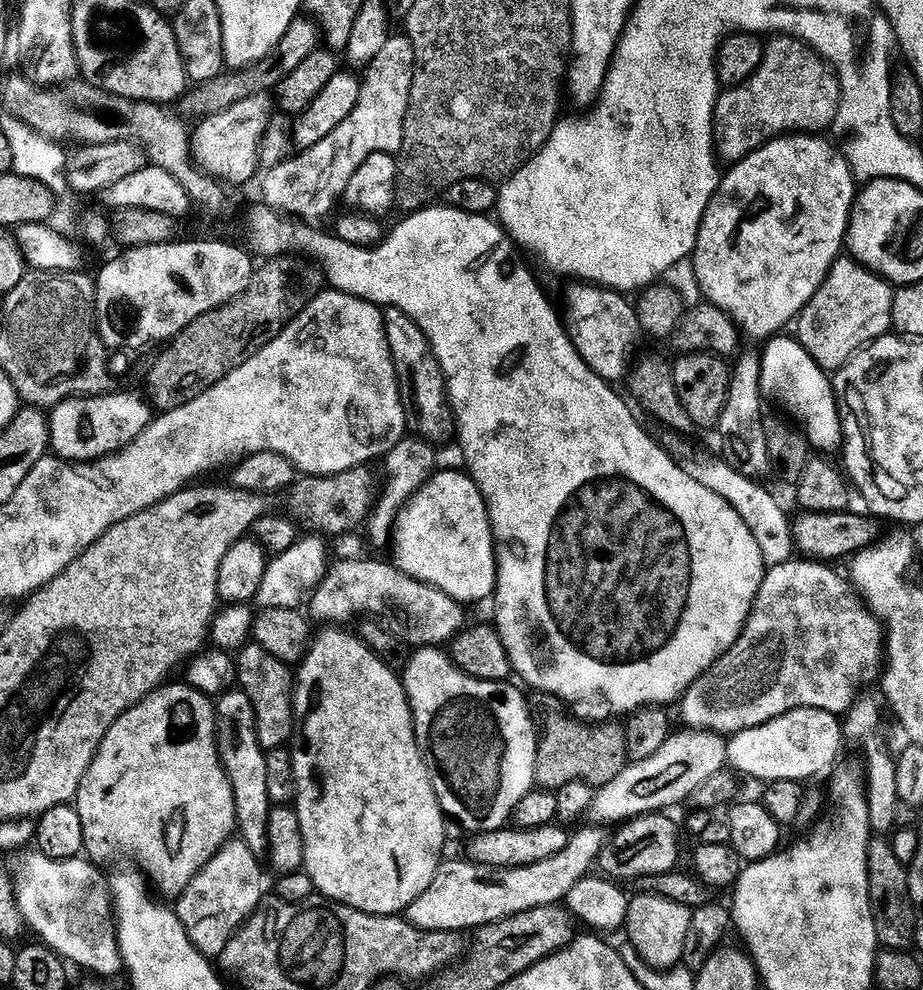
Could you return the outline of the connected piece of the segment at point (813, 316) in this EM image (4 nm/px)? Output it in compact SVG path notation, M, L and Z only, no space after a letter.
M841 258L833 262L822 286L801 310L794 324L794 336L820 368L829 374L836 374L861 348L893 331L893 306L893 285L857 260Z

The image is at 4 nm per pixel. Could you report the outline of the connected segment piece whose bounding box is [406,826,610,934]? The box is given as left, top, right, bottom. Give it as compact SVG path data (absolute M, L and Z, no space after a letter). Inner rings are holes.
M589 827L581 832L573 831L562 854L534 862L530 866L491 868L485 864L474 864L467 858L445 859L430 886L406 909L407 920L421 932L464 934L467 928L485 928L488 924L497 924L499 920L534 910L538 906L567 901L568 892L576 885L576 872L580 872L580 864L584 864L584 868L591 873L593 867L588 864L588 860L593 860L594 856L599 861L610 839L603 827Z

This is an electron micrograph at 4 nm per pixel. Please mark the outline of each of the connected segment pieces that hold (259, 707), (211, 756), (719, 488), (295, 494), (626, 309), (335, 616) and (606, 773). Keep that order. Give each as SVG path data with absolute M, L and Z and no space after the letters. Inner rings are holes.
M248 642L238 652L238 684L256 711L256 733L261 746L265 750L285 747L298 728L293 669L268 653L262 645Z
M176 688L173 692L163 692L161 691L159 693L159 696L161 696L157 704L149 703L147 705L147 708L149 707L149 716L136 716L137 714L120 716L114 722L114 726L110 726L110 730L106 734L102 746L96 752L94 779L91 783L85 782L78 790L74 807L77 814L82 818L84 852L86 853L87 859L95 862L97 865L104 866L107 860L112 860L115 856L133 856L137 860L135 863L138 865L139 871L143 872L155 887L157 884L166 895L179 898L187 891L190 882L195 876L204 869L206 862L210 862L210 858L214 858L214 854L218 854L224 844L227 844L229 840L237 835L236 798L232 789L232 782L228 777L228 772L224 768L224 763L220 761L217 728L218 713L213 701L200 691L188 690L188 693L184 693L182 689Z
M669 430L661 432L661 436L658 436L660 447L679 464L681 470L690 474L690 478L702 482L702 486L706 486L714 494L718 494L747 522L754 538L760 543L760 549L764 552L765 561L769 565L784 564L787 560L793 559L794 545L788 537L789 521L787 519L785 521L771 520L772 507L775 506L776 500L766 489L759 488L756 485L759 483L753 477L745 476L731 463L728 465L723 464L720 460L699 460L688 445L681 443L683 442L681 437L675 432Z
M361 466L346 470L337 476L304 476L290 492L292 493L292 504L296 507L297 514L300 515L300 518L298 517L299 523L304 528L305 526L308 527L308 530L313 533L323 533L328 538L331 538L330 536L344 536L347 532L354 531L359 524L361 527L372 515L373 505L378 499L378 482L376 486L376 480L372 477L372 470L371 467Z
M576 282L571 286L573 288L564 300L563 311L566 313L566 331L572 338L573 346L596 376L609 382L617 382L624 375L625 379L630 372L628 358L632 354L632 346L642 336L635 303L627 295L587 282Z
M340 560L329 567L327 576L311 595L312 612L324 626L348 626L351 620L361 618L382 618L383 623L405 644L413 649L444 646L456 639L466 628L465 605L459 604L450 594L429 584L423 584L396 567L395 563L383 564L380 560Z
M552 712L544 720L544 728L538 732L536 749L536 783L544 790L557 790L567 783L582 780L593 786L607 784L617 778L629 763L627 730L620 722L596 722L579 724L560 712Z

